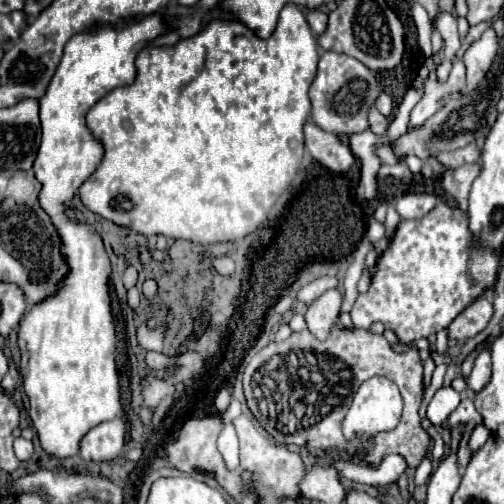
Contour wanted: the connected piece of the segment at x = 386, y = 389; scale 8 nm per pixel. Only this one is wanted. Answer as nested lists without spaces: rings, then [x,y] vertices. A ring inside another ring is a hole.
[[[373,376],[369,380],[365,380],[357,394],[353,396],[353,402],[349,406],[349,412],[345,414],[341,426],[343,426],[343,436],[345,440],[353,440],[359,438],[363,442],[371,440],[371,436],[377,436],[379,432],[385,432],[389,428],[395,428],[399,424],[401,418],[401,410],[403,410],[403,398],[399,394],[399,388],[395,382],[391,382],[389,378],[383,376]]]

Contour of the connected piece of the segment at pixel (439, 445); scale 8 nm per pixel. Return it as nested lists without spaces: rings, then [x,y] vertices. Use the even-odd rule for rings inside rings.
[[[427,418],[421,420],[421,425],[431,436],[432,441],[434,442],[431,448],[432,459],[439,462],[441,458],[445,456],[445,444],[441,435]]]

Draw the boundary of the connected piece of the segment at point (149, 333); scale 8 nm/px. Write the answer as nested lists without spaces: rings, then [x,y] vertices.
[[[139,328],[137,330],[137,340],[145,350],[155,350],[155,352],[163,350],[163,334],[157,328],[155,330]]]

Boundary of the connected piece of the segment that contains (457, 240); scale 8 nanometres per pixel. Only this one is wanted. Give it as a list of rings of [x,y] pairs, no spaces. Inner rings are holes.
[[[447,204],[435,206],[421,220],[401,220],[389,248],[379,256],[377,270],[371,280],[369,292],[359,294],[351,320],[355,328],[371,328],[373,322],[383,322],[385,328],[391,328],[401,342],[413,342],[419,338],[427,338],[429,334],[439,332],[449,326],[451,320],[469,306],[481,292],[495,284],[497,272],[501,268],[501,258],[487,248],[475,248],[471,242],[471,232],[467,228],[467,216],[459,208],[451,208]]]

